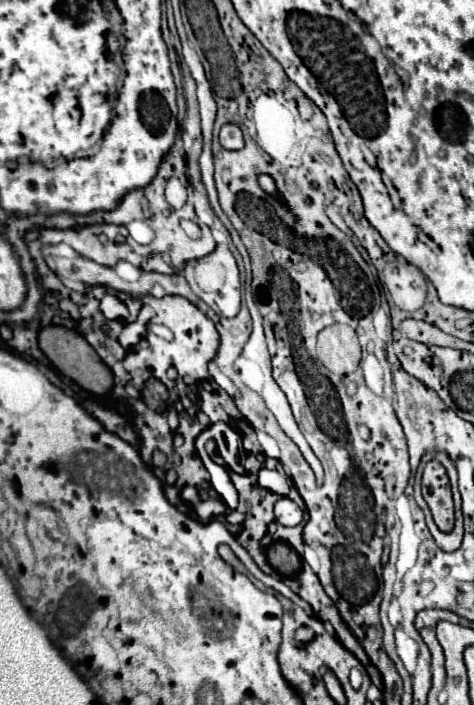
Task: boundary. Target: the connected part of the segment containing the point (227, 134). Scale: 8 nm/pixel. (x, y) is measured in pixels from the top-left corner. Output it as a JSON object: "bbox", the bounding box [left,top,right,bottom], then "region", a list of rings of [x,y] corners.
{"bbox":[219,123,244,150],"region":[[[225,123],[221,127],[219,141],[221,141],[221,145],[227,150],[240,150],[244,147],[243,131],[237,125],[233,125],[233,123]]]}

